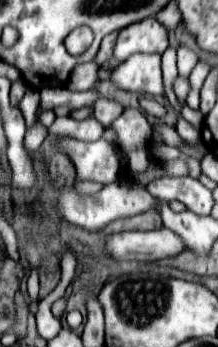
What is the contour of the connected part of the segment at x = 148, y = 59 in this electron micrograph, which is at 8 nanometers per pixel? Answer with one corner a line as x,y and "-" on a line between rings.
132,54
116,66
112,80
118,88
138,94
164,95
160,54

